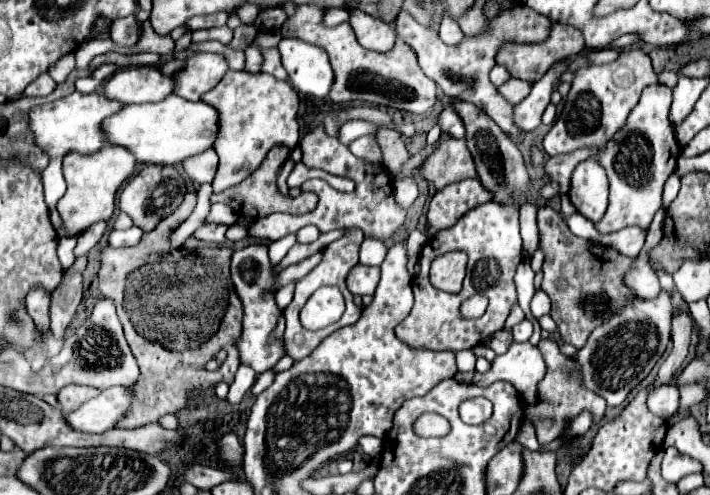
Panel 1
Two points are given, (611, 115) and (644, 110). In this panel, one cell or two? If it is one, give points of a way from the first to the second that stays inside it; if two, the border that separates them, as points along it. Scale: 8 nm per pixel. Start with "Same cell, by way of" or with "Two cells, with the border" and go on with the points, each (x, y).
Two cells, with the border (572, 153), (581, 147), (604, 148), (607, 141), (610, 141), (613, 135), (621, 127), (625, 126), (629, 113), (639, 103), (643, 89), (658, 82)

